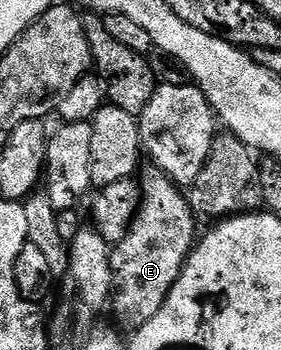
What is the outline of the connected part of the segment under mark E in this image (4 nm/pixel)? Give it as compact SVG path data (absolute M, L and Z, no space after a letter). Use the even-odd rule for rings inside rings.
M158 169L150 170L142 172L139 211L129 233L120 243L114 244L111 253L113 290L109 307L115 310L114 322L127 333L139 331L146 323L153 321L153 317L157 317L157 309L165 305L197 242L197 215L191 210L188 196L179 192L182 190L168 175Z

